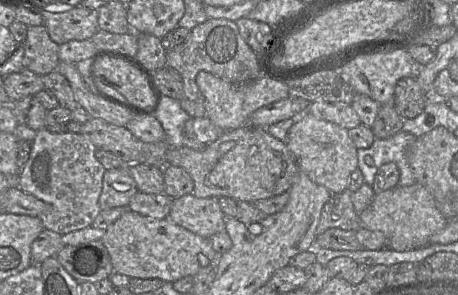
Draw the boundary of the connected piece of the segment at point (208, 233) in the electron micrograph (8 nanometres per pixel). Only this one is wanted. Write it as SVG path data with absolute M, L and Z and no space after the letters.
M191 193L172 199L167 219L197 235L210 238L224 230L227 217L216 198L198 198Z

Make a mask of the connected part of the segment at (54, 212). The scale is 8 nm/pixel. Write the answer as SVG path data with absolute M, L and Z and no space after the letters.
M42 128L37 131L27 162L18 173L18 187L51 205L49 213L37 215L45 229L61 235L90 226L101 211L99 197L105 169L95 156L96 146L83 133L54 133Z

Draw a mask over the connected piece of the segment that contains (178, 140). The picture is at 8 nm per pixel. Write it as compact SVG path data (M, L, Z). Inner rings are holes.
M162 96L154 112L166 133L170 148L188 147L195 150L204 149L207 144L187 138L184 135L184 124L190 116L183 110L179 100Z

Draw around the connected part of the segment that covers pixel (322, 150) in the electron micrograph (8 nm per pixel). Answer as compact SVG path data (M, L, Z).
M305 112L294 120L286 140L299 171L314 183L326 187L332 194L348 190L350 175L358 168L357 148L348 130Z

